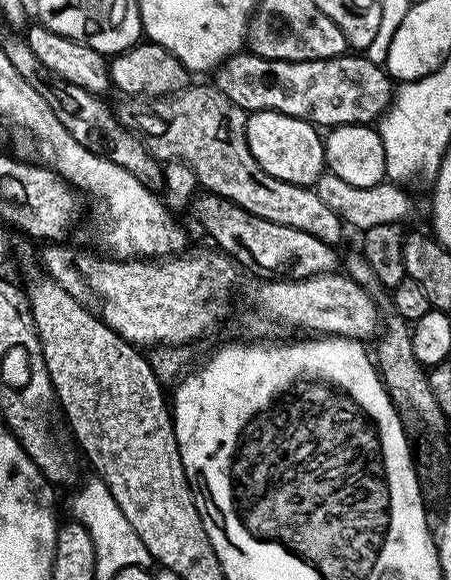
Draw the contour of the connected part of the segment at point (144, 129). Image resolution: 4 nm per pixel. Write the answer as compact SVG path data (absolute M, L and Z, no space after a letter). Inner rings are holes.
M191 84L170 96L127 96L122 101L119 110L117 106L119 123L126 130L134 130L154 158L180 158L193 168L198 185L204 191L220 194L245 212L273 224L301 228L301 232L309 232L309 236L317 236L317 240L325 240L325 244L340 245L345 231L343 219L321 200L314 188L277 180L253 160L245 136L248 111L242 110L238 101L229 100L227 93L219 92L216 85Z

